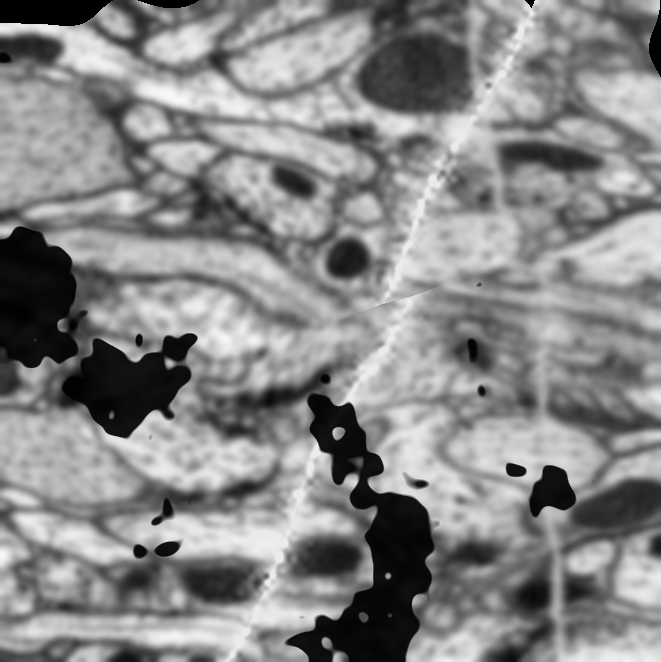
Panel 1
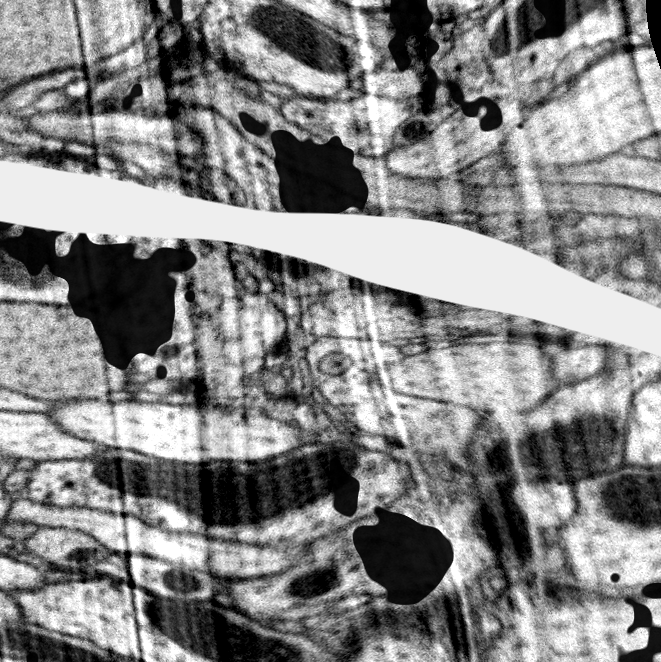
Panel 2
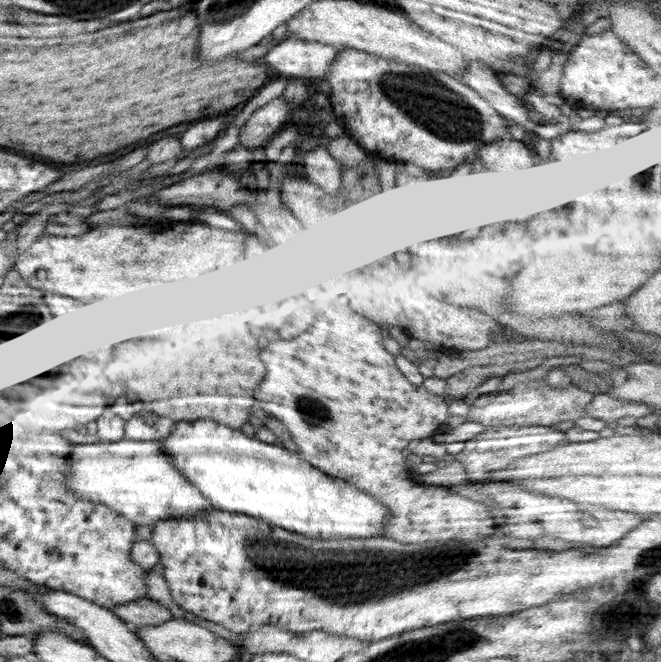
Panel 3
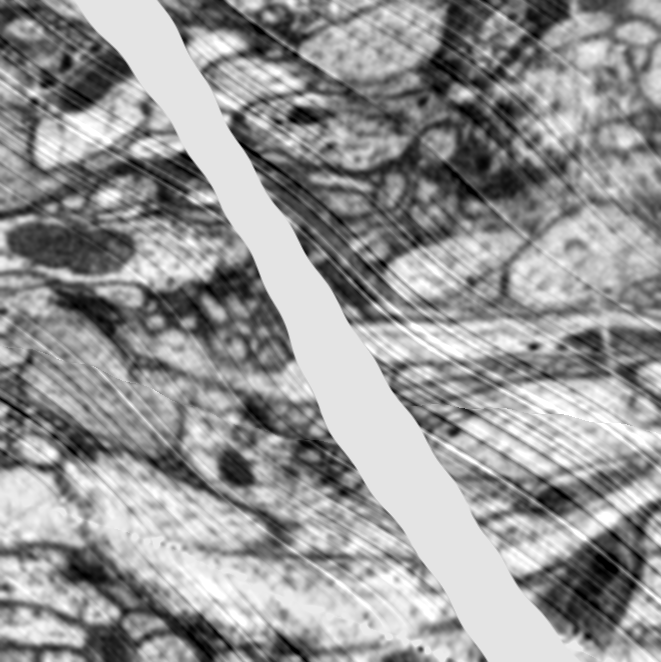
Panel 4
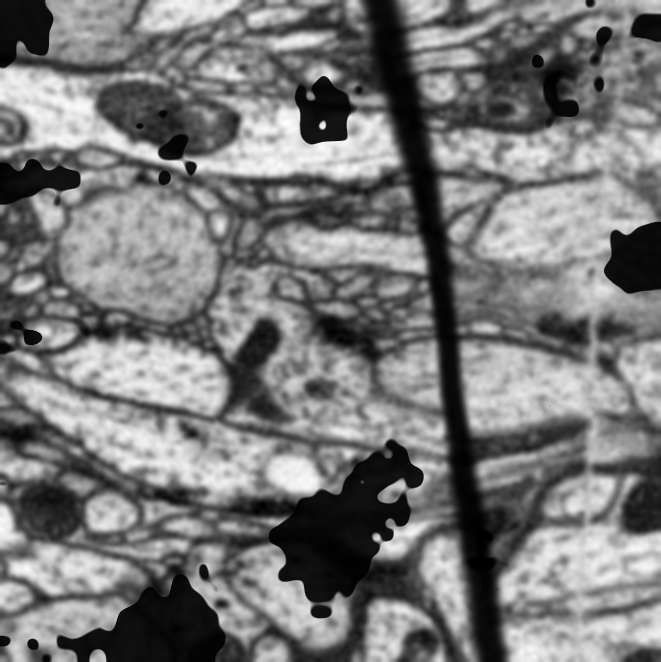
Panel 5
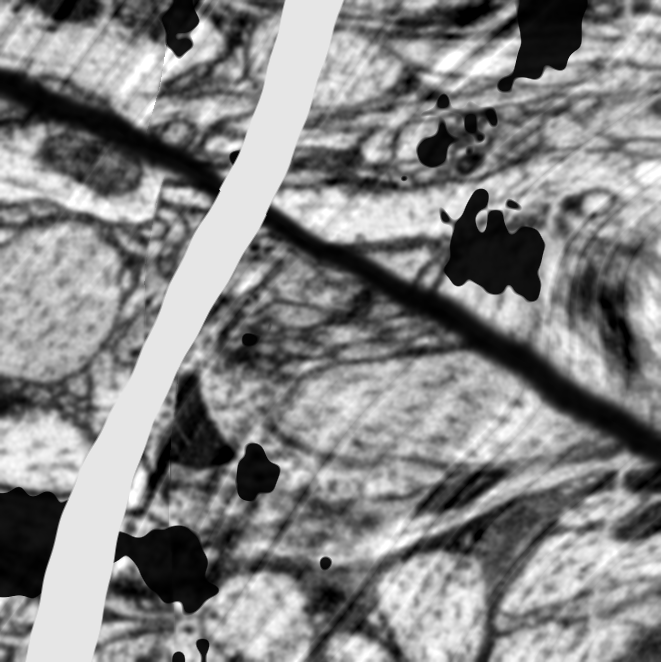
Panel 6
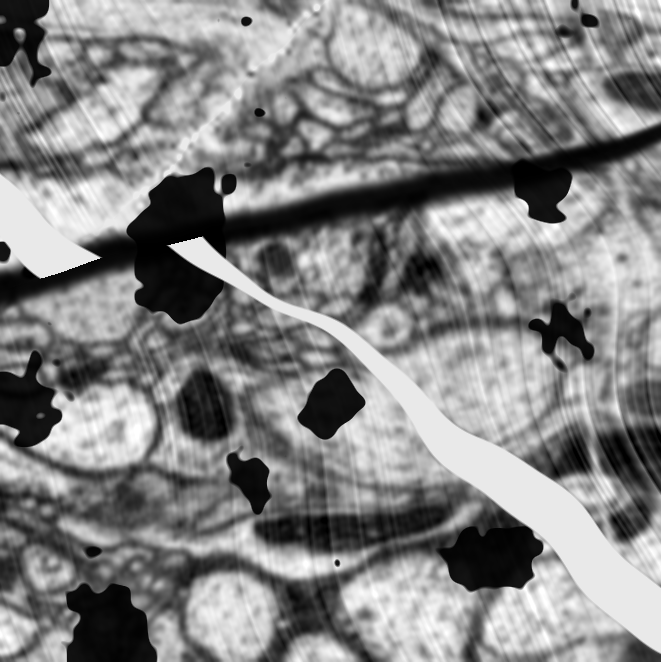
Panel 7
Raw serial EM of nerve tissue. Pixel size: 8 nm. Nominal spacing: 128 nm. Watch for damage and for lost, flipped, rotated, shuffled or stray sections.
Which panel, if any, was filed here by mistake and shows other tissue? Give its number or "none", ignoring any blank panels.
none

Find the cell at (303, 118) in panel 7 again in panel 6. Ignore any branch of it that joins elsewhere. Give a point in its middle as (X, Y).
(216, 144)

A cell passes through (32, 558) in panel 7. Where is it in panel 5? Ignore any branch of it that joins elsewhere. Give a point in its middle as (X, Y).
(108, 512)

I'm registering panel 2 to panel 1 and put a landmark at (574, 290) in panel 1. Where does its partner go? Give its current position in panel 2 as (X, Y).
(547, 160)

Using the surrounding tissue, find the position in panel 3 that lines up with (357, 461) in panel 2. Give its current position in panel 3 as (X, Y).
(482, 561)

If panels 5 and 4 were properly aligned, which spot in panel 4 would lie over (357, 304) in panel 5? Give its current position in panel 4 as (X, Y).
(306, 449)

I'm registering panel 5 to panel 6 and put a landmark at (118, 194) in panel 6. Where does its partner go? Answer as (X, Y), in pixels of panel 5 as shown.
(200, 148)

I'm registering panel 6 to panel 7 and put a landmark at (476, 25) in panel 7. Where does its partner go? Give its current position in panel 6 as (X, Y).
(472, 55)

